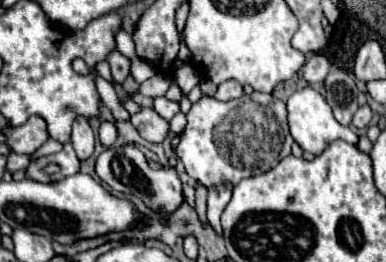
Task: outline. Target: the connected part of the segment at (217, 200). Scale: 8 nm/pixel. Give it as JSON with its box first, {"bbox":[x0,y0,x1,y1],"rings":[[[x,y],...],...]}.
{"bbox":[208,186,230,234],"rings":[[[220,186],[220,190],[208,190],[208,222],[216,234],[222,234],[220,216],[228,202],[230,202],[228,186]]]}

